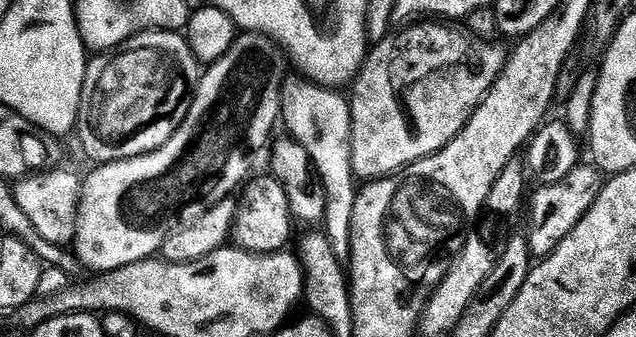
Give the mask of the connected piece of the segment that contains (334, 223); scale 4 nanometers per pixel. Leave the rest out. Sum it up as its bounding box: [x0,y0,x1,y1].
[281,75,358,265]

